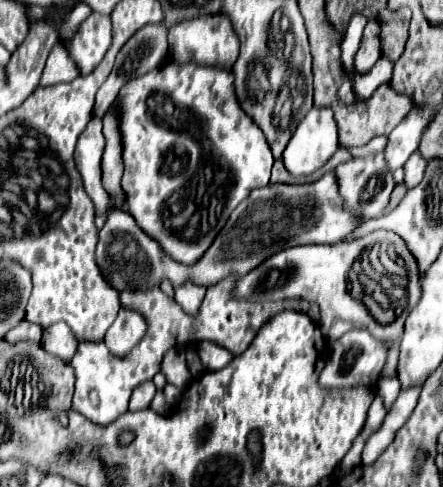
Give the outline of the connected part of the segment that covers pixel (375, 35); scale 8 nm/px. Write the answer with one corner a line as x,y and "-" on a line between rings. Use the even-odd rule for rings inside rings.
368,20
360,48
354,56
354,72
358,74
368,72
381,56
380,24
377,20

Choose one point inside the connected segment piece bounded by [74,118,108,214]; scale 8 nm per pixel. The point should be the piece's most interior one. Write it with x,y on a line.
90,146

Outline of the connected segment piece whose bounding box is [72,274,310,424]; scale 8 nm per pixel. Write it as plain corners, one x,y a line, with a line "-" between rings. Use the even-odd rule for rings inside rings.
230,274
224,280
208,286
208,292
196,316
184,314
184,310
172,298
168,298
158,286
148,288
148,290
124,290
120,294
122,306
126,310
142,314
148,322
148,330
144,338
140,340
140,344
122,358
114,356
104,346
104,342
80,342
78,344
78,350
72,358
72,366
76,372
76,392
74,392
72,408
96,424
114,422
118,416
122,416
128,410
128,400
130,400
132,390
138,384
152,380
154,374
160,372
162,358
170,348
180,348
180,346
188,348
188,346
194,346
196,342
208,340
208,342
214,342
226,348
228,352
232,352
232,356
238,356
250,346
256,332
276,314
284,310
306,314
310,310
308,302
296,304
290,300
284,300
284,302
238,300
234,296
236,282
238,282
238,276

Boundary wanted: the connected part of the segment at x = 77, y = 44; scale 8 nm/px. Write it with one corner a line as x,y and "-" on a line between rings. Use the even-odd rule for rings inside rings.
92,12
82,22
72,42
66,44
66,50
78,64
82,76
86,76
102,62
110,44
112,44
112,24
109,17

